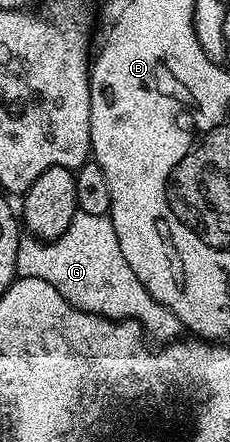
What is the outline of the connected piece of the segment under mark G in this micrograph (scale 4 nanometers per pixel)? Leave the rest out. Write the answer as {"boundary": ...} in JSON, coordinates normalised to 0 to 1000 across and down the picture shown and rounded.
{"boundary":[[[335,477],[296,520],[239,543],[191,545],[157,534],[100,532],[78,548],[70,615],[83,627],[174,629],[243,647],[261,667],[326,697],[483,724],[596,729],[657,762],[691,760],[704,774],[735,771],[735,760],[778,749],[783,735],[752,706],[674,683],[609,629],[574,620],[574,602],[557,602],[522,568],[522,548],[504,548],[504,520],[474,486]]]}

